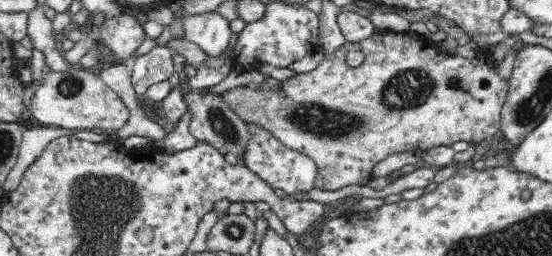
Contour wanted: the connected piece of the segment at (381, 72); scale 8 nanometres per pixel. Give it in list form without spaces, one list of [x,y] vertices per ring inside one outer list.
[[[378,29],[374,37],[360,41],[357,46],[348,44],[347,49],[356,48],[357,51],[364,53],[364,63],[360,67],[350,67],[345,62],[346,52],[335,52],[323,56],[319,67],[308,73],[302,73],[284,81],[282,83],[282,91],[285,93],[281,95],[273,90],[265,89],[266,85],[260,85],[261,88],[246,88],[236,87],[223,92],[221,96],[224,102],[230,105],[231,109],[244,120],[245,123],[255,123],[264,129],[267,129],[276,139],[279,139],[286,147],[293,149],[293,151],[300,151],[305,153],[308,157],[314,160],[317,165],[317,175],[315,187],[316,189],[324,189],[324,191],[336,191],[348,185],[361,185],[364,178],[372,177],[374,165],[380,163],[382,159],[388,157],[391,153],[400,153],[401,151],[411,151],[415,154],[420,153],[421,150],[436,147],[436,145],[452,146],[458,141],[467,141],[470,144],[478,145],[499,134],[499,125],[504,103],[506,103],[508,88],[510,86],[510,78],[502,78],[498,73],[496,67],[481,53],[478,56],[468,59],[468,57],[456,58],[449,55],[447,52],[441,51],[430,45],[425,38],[416,33],[402,33],[389,32]]]

